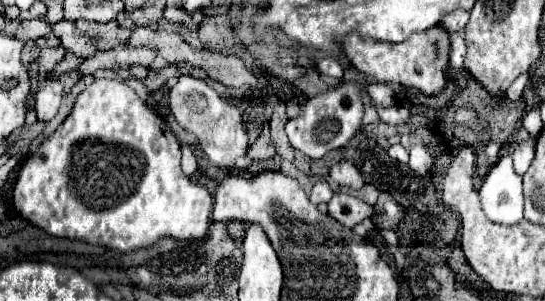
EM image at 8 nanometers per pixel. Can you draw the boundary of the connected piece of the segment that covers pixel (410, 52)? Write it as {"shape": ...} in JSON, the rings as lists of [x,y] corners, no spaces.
{"shape":[[[440,25],[416,33],[402,43],[384,43],[374,39],[362,39],[358,35],[348,35],[344,39],[344,51],[358,71],[376,79],[378,83],[398,83],[402,87],[414,87],[428,95],[442,91],[446,85],[446,67],[450,63],[450,39],[448,31]]]}

